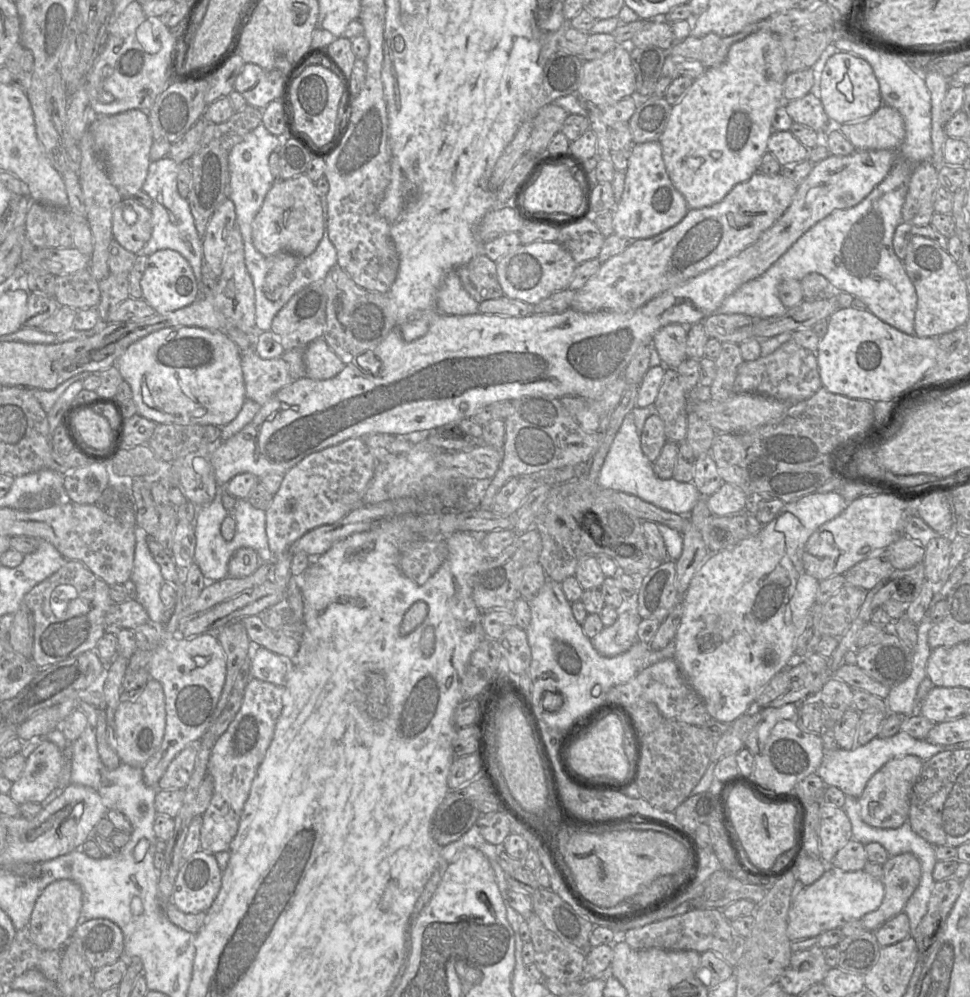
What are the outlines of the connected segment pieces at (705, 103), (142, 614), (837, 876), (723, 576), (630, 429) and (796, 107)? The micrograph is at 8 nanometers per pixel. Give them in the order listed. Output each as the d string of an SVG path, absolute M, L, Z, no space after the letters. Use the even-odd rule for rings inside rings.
M758 31L747 38L734 43L728 52L723 64L708 68L706 72L694 80L680 102L672 105L672 110L665 129L658 141L662 147L662 157L666 171L674 187L682 194L689 209L700 209L720 202L738 183L747 181L758 171L762 156L767 151L767 142L772 133L772 119L778 106L784 102L783 85L787 72L785 70L785 52L779 38L767 31Z
M136 600L113 603L105 617L107 631L121 628L134 629L149 621L145 608Z
M829 866L813 884L805 886L791 901L786 933L791 942L818 937L825 931L841 928L848 922L860 920L881 905L885 894L883 883L864 870L843 871Z
M837 492L803 496L786 503L760 531L706 558L681 596L683 615L675 636L675 655L682 674L702 698L712 719L732 724L757 698L762 688L795 660L794 641L803 620L816 603L819 582L803 566L802 555L809 537L824 523L838 516L848 505Z
M628 413L616 434L604 463L600 469L597 483L604 489L612 489L638 496L661 509L679 515L689 515L697 501L702 497L693 482L679 482L673 478L660 479L653 471L653 463L641 448L641 433L638 432L634 416Z
M810 92L802 98L785 101L785 109L793 122L810 127L824 137L826 131L832 128L821 100Z

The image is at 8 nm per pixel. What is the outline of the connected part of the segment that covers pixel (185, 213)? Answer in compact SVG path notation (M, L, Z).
M168 156L150 163L142 191L147 193L153 200L150 209L152 233L144 247L135 254L137 256L149 256L160 249L175 250L190 263L199 285L202 281L202 238L196 230L189 203L178 192L178 172L179 163Z

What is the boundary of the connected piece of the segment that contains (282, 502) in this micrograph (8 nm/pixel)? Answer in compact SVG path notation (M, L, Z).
M349 438L304 457L290 468L273 495L266 514L266 534L273 558L272 580L287 591L293 577L289 546L305 533L322 525L334 524L361 505L376 466L376 459L363 438Z

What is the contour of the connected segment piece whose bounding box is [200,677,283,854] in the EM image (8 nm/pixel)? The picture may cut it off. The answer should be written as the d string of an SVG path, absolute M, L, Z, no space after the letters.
M250 678L245 686L239 711L211 750L207 776L212 779L213 794L202 814L200 850L211 854L229 850L252 782L269 747L282 708L283 687Z

